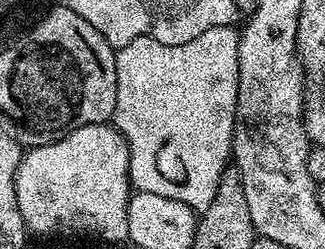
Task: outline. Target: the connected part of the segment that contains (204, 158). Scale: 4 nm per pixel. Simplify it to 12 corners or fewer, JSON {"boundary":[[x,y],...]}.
{"boundary":[[235,26],[116,51],[136,191],[202,213],[232,159]]}

